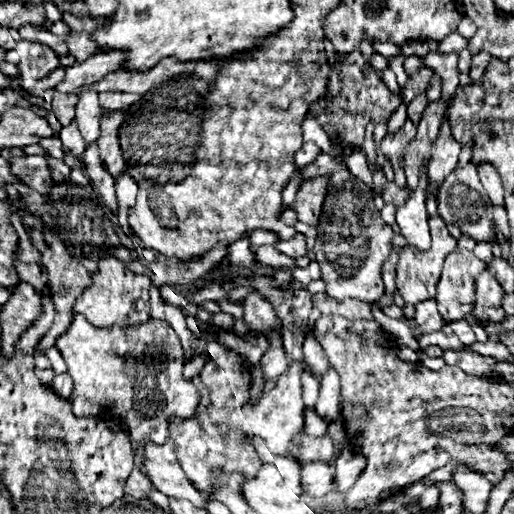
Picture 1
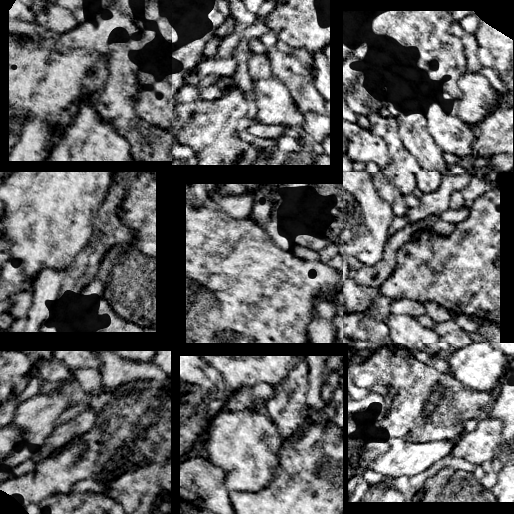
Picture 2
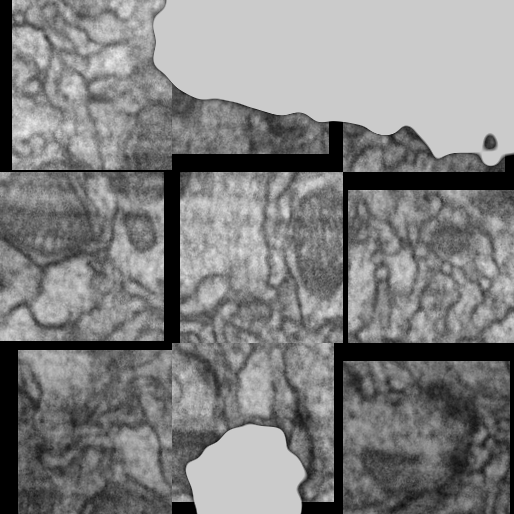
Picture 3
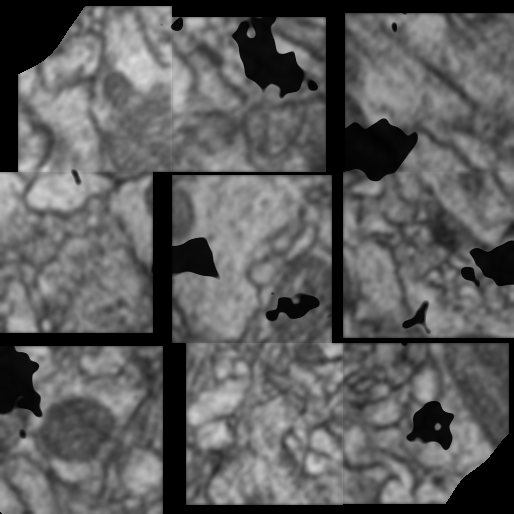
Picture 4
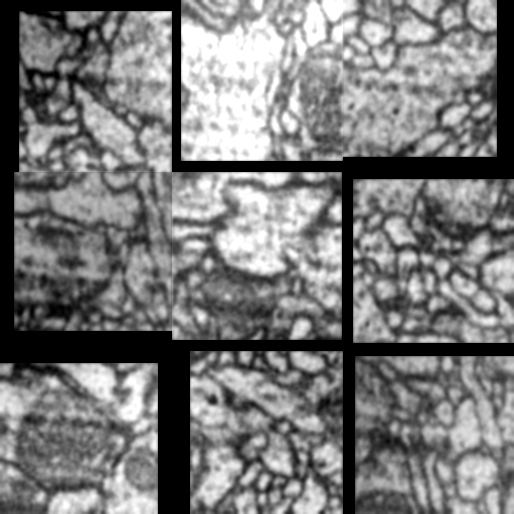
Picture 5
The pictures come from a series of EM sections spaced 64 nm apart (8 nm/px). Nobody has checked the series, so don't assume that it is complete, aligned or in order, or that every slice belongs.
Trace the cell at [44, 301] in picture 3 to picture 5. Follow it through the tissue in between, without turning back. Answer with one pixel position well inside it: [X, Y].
[68, 509]

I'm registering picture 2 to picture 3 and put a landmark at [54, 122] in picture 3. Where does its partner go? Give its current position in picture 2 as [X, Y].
[75, 385]

